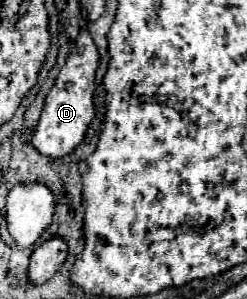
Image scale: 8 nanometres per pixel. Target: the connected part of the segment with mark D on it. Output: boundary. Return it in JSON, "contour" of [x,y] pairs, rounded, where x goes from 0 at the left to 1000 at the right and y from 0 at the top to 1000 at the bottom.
{"contour":[[[352,90],[320,104],[304,157],[287,164],[263,217],[247,224],[223,284],[182,324],[182,351],[158,391],[158,411],[134,445],[134,492],[190,525],[263,525],[287,512],[344,458],[344,438],[377,398],[377,284],[385,284],[385,237],[401,217],[401,177],[368,130]]]}

